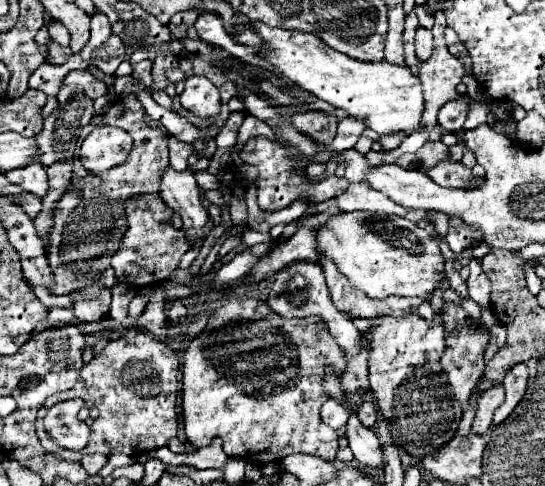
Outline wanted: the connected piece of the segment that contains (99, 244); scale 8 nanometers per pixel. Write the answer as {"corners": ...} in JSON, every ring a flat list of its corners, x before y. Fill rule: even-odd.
{"corners":[[133,93,109,105,101,123,117,125,129,131,133,137,133,149,125,163,113,167,109,173,99,175,101,185,93,185,93,181,79,181,79,185,73,185,63,195,55,209,55,223,47,245,47,257,51,267,99,257,107,251,117,251,127,231,127,217,123,217,123,209,119,207,125,205,131,197,159,195,159,183,169,165,169,135,161,131,161,127,149,127,145,123,145,109]]}

